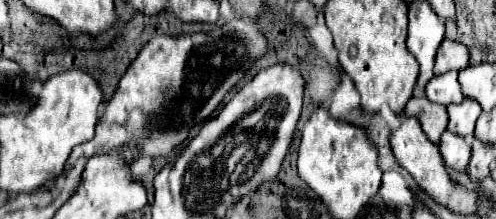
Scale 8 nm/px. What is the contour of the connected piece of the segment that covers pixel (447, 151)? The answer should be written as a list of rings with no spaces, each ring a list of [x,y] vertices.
[[[446,131],[440,139],[440,153],[444,163],[456,171],[464,171],[470,161],[470,145],[464,137],[456,137],[456,133]]]

